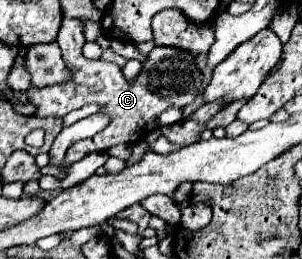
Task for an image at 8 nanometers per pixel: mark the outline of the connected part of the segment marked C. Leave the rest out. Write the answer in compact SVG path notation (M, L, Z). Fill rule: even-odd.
M64 18L60 32L58 32L58 44L62 50L62 58L66 62L66 68L70 70L70 78L60 84L36 88L28 88L28 100L36 106L36 116L66 116L70 110L82 108L86 104L100 104L100 112L108 114L110 124L96 136L78 140L70 146L66 160L70 164L78 162L82 156L90 152L106 152L108 148L116 144L138 144L142 142L152 130L158 128L158 116L172 108L176 102L176 108L184 108L192 104L200 92L202 92L202 72L196 66L196 54L174 48L174 46L156 46L146 62L142 64L140 74L134 80L126 80L120 72L118 64L104 62L104 60L86 60L82 56L84 46L84 23L72 18Z

